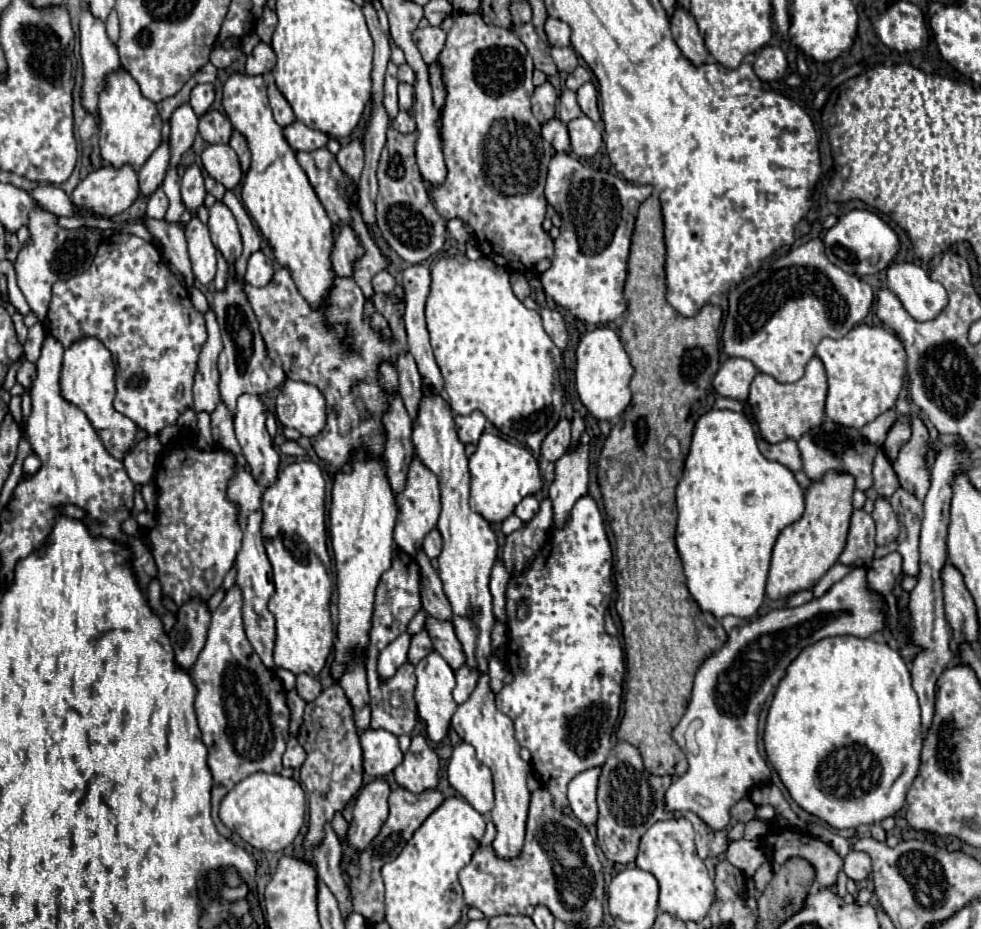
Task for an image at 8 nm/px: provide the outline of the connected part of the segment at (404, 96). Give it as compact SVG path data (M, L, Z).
M402 82L398 86L398 104L400 104L400 110L410 110L412 102L414 102L414 86Z

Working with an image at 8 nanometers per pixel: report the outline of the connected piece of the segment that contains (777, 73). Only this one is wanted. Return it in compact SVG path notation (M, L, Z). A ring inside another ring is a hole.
M764 46L754 60L754 72L764 82L784 78L786 68L788 68L786 52L780 46Z

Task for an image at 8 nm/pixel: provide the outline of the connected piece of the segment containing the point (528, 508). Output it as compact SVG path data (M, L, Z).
M530 496L530 498L524 498L524 500L516 506L514 514L516 514L522 522L530 522L532 516L538 512L538 508L540 508L538 498L536 498L536 496Z

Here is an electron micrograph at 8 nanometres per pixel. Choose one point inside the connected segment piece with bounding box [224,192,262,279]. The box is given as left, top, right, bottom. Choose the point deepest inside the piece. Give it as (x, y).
(251, 239)

